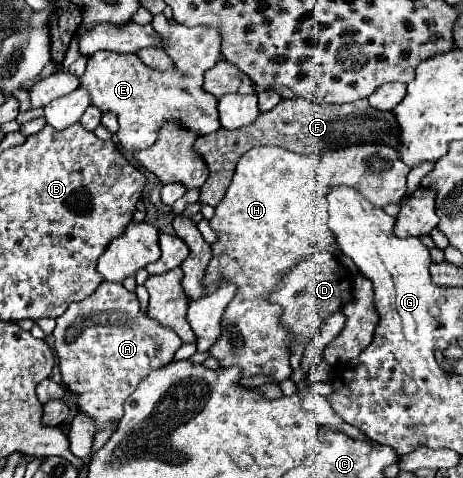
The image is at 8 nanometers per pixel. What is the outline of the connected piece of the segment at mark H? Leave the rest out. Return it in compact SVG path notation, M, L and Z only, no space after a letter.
M262 146L262 148L254 148L250 152L246 152L240 160L238 160L238 166L236 166L236 172L234 172L234 180L230 184L230 188L226 190L226 196L222 198L222 202L216 206L216 214L214 218L210 220L210 228L216 234L216 240L212 242L212 252L214 252L214 258L210 260L208 264L208 270L206 270L206 276L204 276L204 294L212 294L212 290L218 290L218 284L220 282L232 282L236 284L236 294L234 298L230 300L230 304L226 306L224 314L222 314L222 334L218 336L218 340L214 342L214 346L208 350L212 358L216 358L220 362L222 368L228 368L228 366L238 366L242 370L242 376L270 376L276 384L288 380L292 376L292 368L290 368L290 350L288 350L288 344L292 340L290 336L290 330L286 330L286 326L282 326L282 308L278 304L272 304L270 302L270 294L278 290L278 286L282 284L284 276L302 260L310 258L312 254L316 252L330 252L332 256L336 256L336 250L338 250L338 240L334 236L334 232L328 228L328 204L326 204L326 196L330 194L330 190L336 186L336 184L346 184L350 188L354 188L356 192L360 192L372 206L388 206L388 204L400 204L402 196L406 194L406 176L408 176L410 168L400 160L398 156L398 150L396 148L384 148L384 146L350 146L350 148L344 148L344 150L330 150L330 152L320 152L320 154L296 154L296 152L290 152L286 148L278 148L278 146Z

